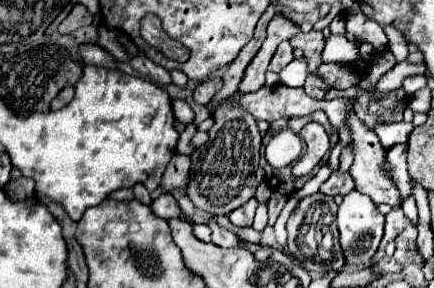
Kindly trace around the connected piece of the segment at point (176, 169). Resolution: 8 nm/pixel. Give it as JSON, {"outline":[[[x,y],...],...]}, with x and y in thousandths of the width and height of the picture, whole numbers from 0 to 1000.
{"outline":[[[406,535],[387,583],[382,583],[382,604],[373,611],[373,632],[369,632],[369,653],[382,660],[382,667],[401,667],[401,660],[419,660],[429,667],[429,632],[438,625],[433,604],[438,597],[438,542],[419,542],[419,535]]]}

